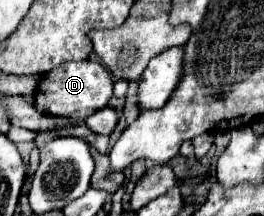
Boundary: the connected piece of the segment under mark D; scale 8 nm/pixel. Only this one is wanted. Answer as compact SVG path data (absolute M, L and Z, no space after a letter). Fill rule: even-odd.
M80 60L80 62L64 62L62 66L46 72L40 78L40 84L34 92L34 108L38 112L70 116L70 118L88 118L96 110L108 106L112 98L112 76L110 72L96 60Z

